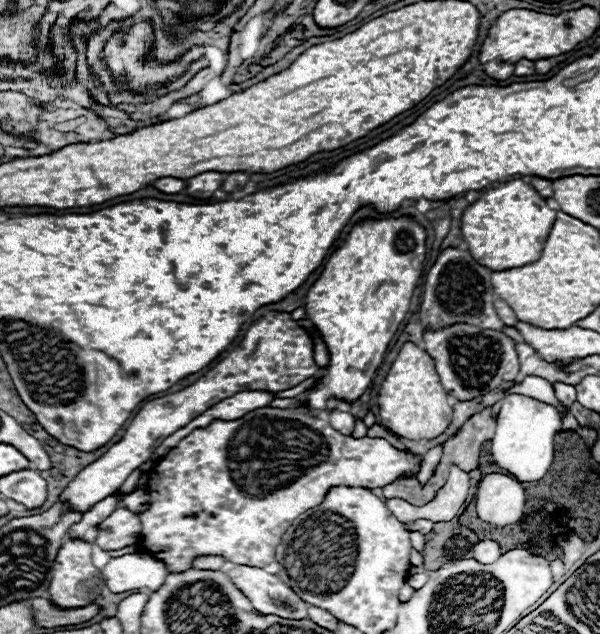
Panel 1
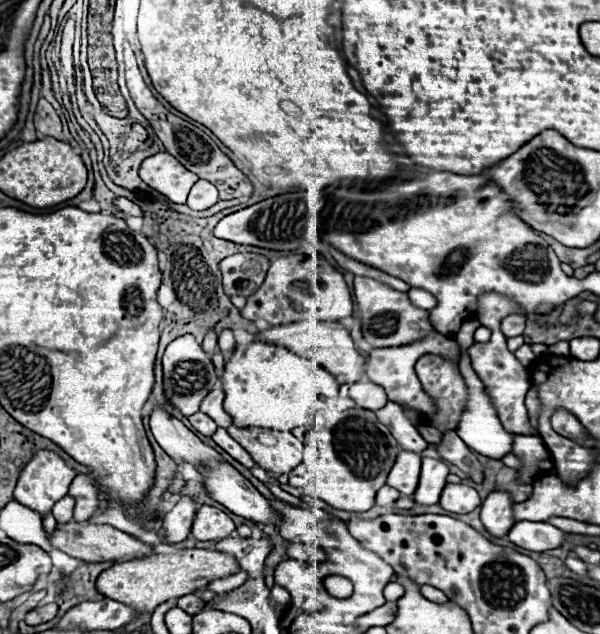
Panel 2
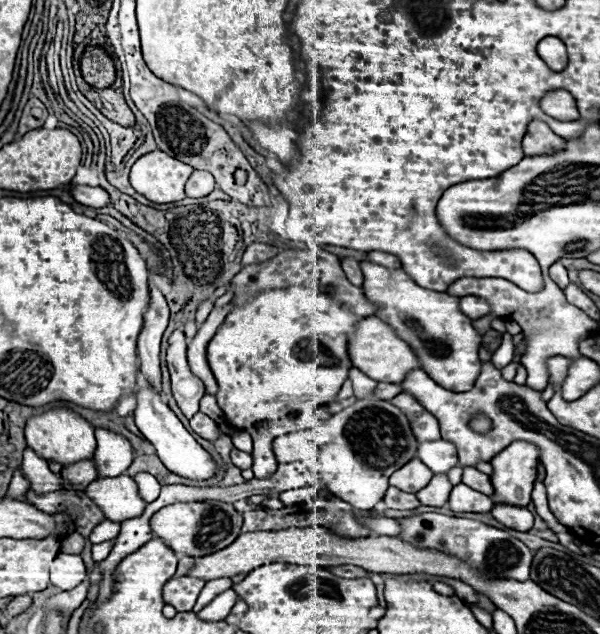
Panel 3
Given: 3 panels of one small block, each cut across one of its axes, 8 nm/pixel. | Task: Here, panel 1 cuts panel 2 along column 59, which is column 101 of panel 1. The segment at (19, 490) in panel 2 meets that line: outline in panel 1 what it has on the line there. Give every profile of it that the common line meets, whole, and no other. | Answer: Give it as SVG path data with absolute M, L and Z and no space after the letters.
M266 312L248 328L240 346L230 352L228 358L218 362L210 372L206 372L206 376L202 376L196 384L176 394L144 404L142 410L130 422L122 440L110 446L96 462L82 468L76 478L64 488L58 502L66 502L72 512L86 514L96 502L104 500L106 496L112 496L124 484L130 472L152 456L152 452L160 446L164 438L174 434L174 430L186 426L198 414L206 412L212 404L238 392L288 390L316 374L318 366L312 358L312 340L306 330L300 328L286 312Z

